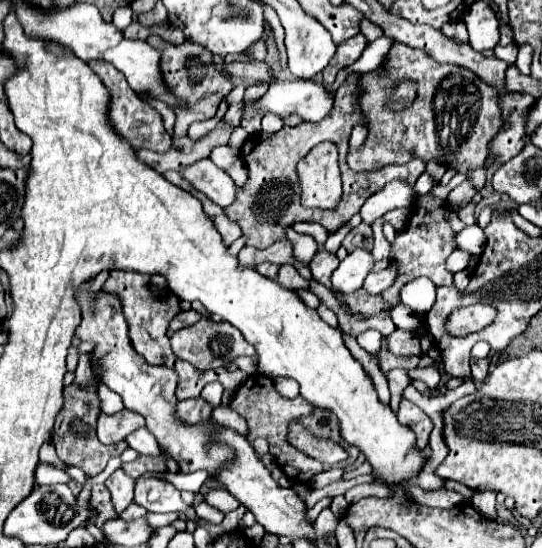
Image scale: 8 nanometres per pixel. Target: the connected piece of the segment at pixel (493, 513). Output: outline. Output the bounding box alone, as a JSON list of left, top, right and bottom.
[471,491,497,521]

